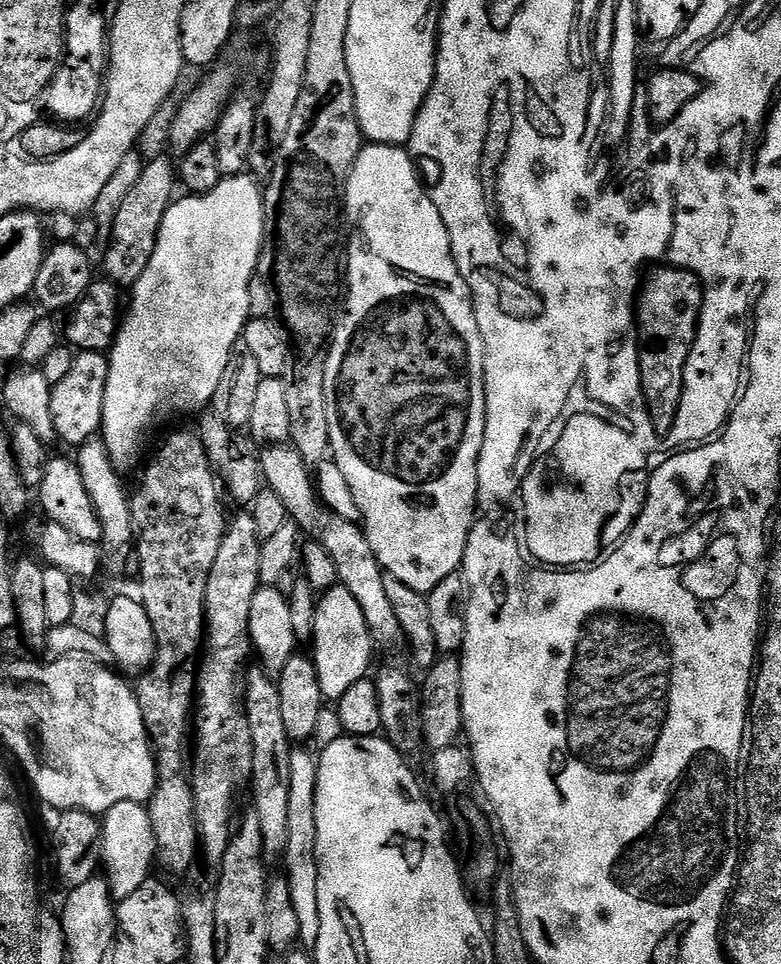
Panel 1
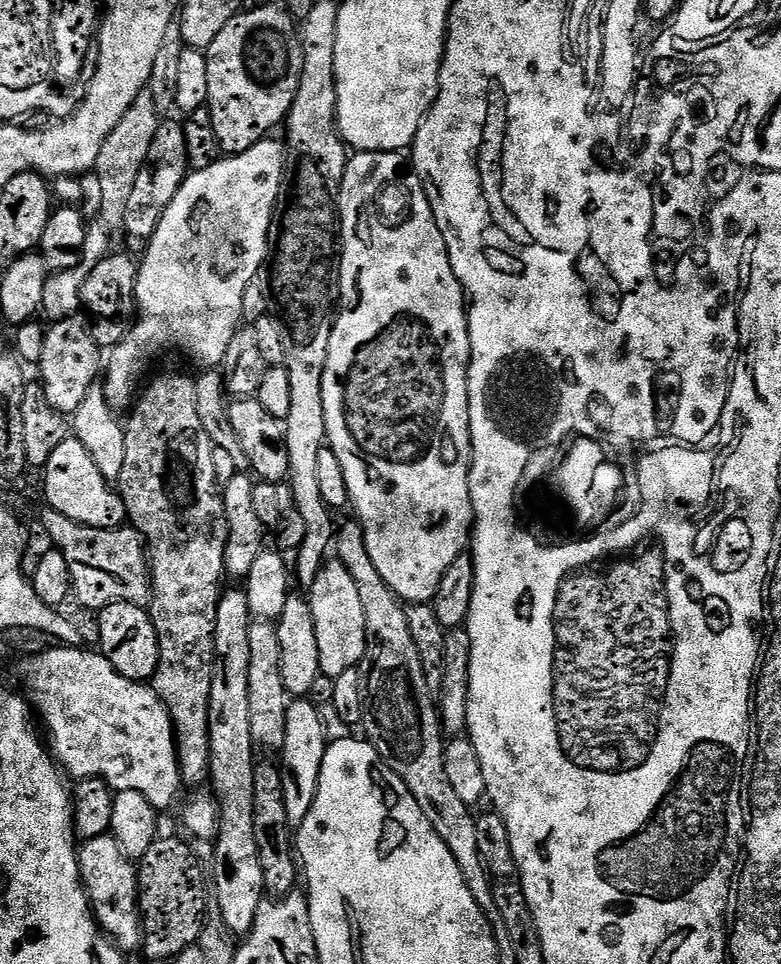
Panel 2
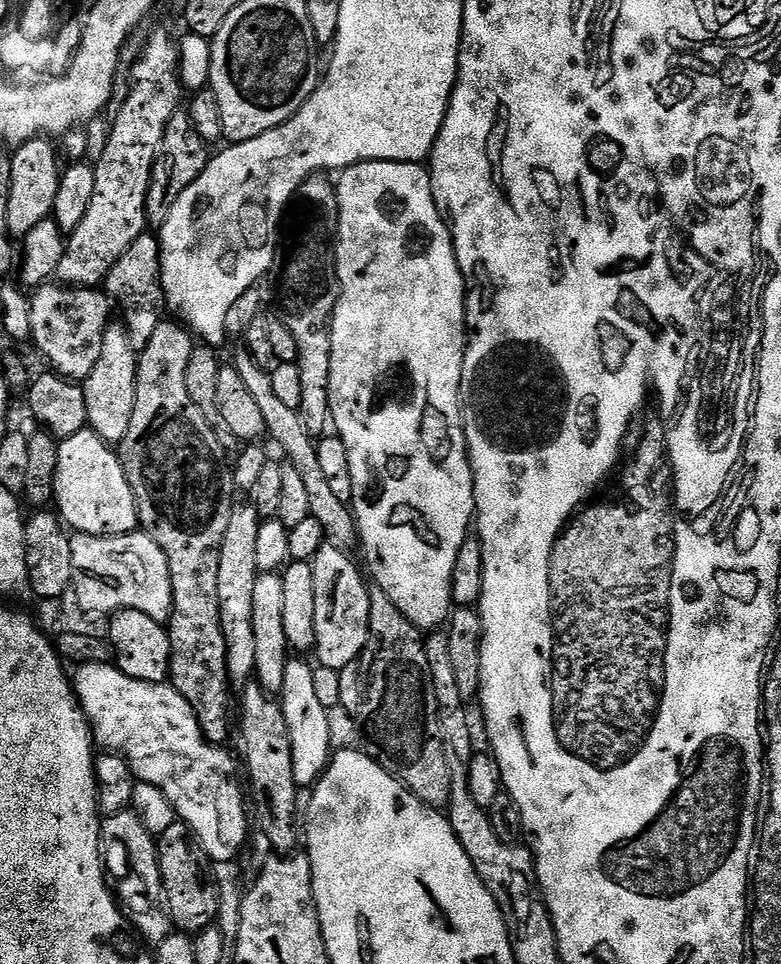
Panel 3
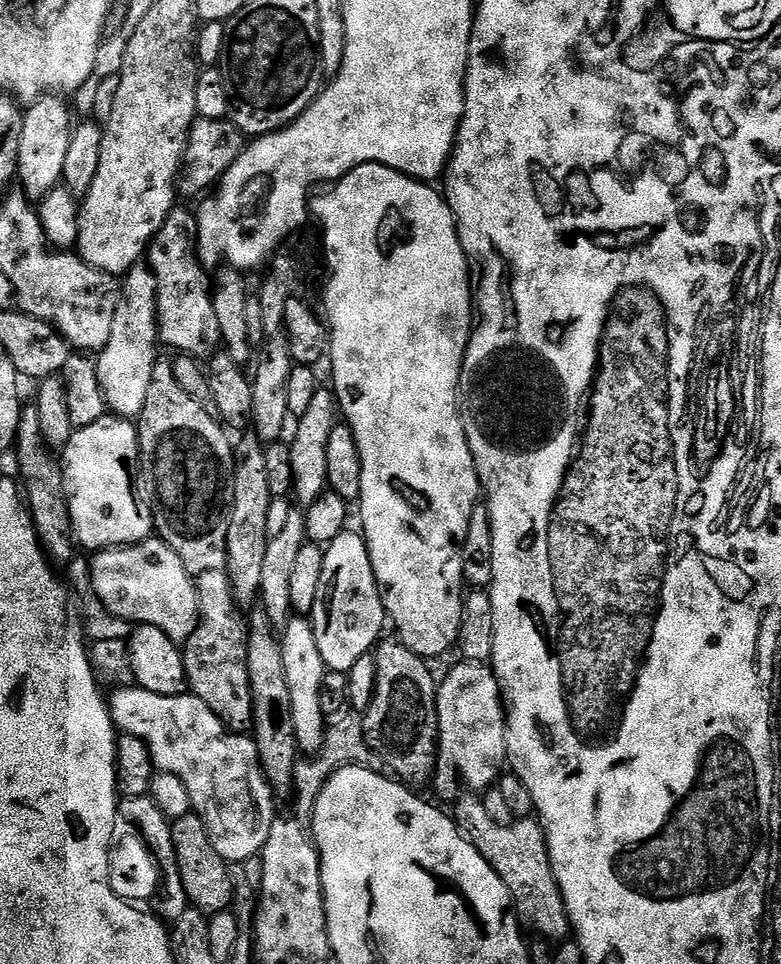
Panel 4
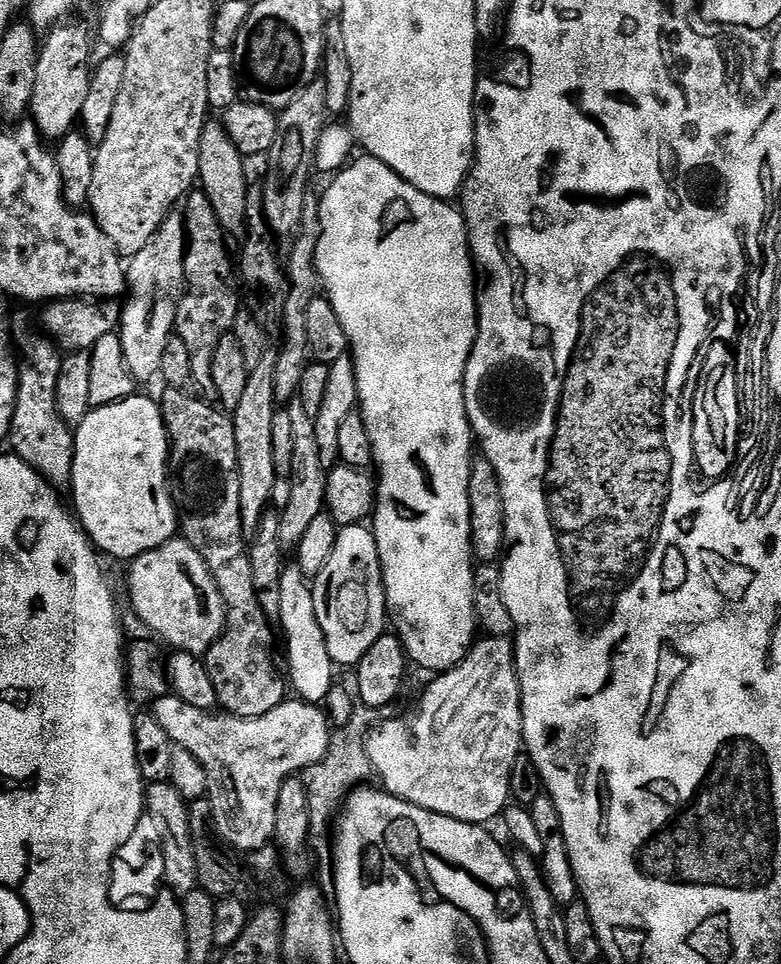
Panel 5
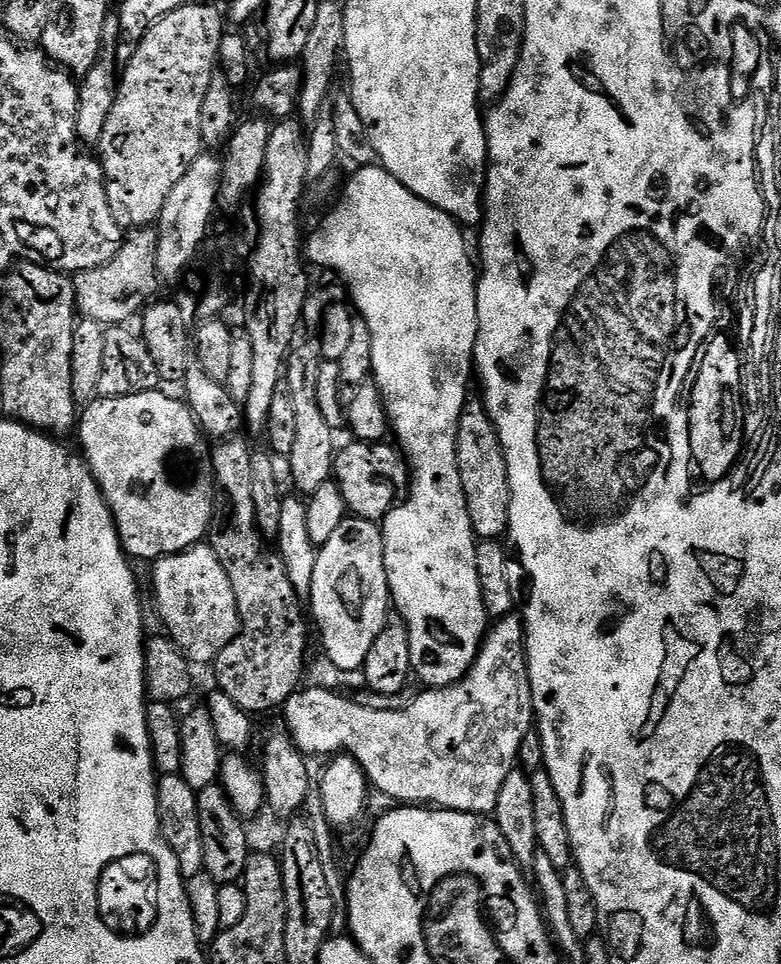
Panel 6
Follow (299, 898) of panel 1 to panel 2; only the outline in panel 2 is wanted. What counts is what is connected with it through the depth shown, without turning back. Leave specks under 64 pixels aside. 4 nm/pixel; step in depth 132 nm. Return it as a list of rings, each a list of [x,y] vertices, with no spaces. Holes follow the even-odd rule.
[[[308,698],[293,699],[286,710],[286,738],[282,749],[284,755],[282,768],[286,773],[286,779],[283,781],[283,788],[286,812],[293,826],[299,826],[314,806],[322,774],[322,762],[330,743],[330,735],[328,736],[327,730],[324,729],[324,720],[310,701]]]

